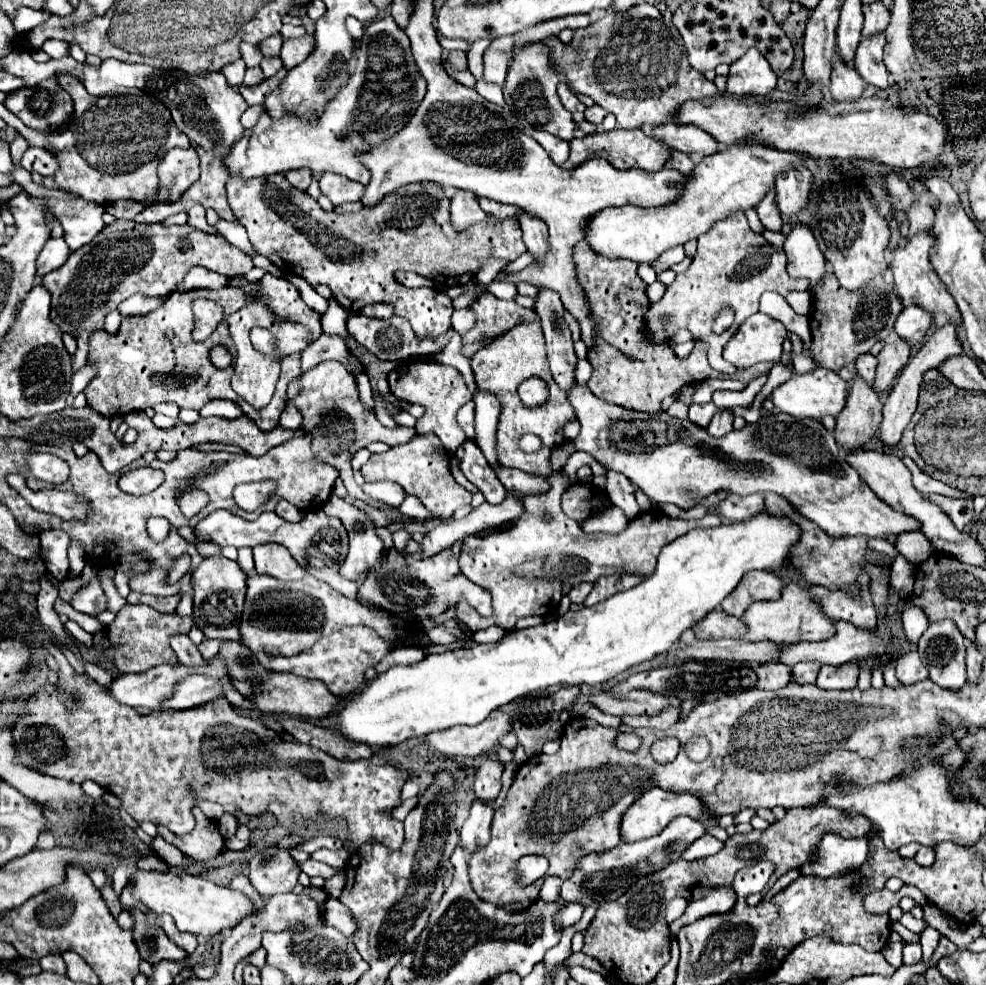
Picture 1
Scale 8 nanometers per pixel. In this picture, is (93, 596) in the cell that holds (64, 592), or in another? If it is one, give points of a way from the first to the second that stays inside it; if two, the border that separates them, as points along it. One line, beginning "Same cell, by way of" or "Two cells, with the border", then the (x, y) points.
Two cells, with the border (70, 602), (73, 598), (73, 595), (75, 595), (75, 593), (82, 587), (82, 580)

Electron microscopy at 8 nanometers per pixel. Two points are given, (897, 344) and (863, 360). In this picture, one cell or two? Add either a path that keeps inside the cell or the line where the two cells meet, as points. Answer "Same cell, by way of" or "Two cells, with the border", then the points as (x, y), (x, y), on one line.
Two cells, with the border (874, 386), (876, 370), (878, 365), (876, 357)

